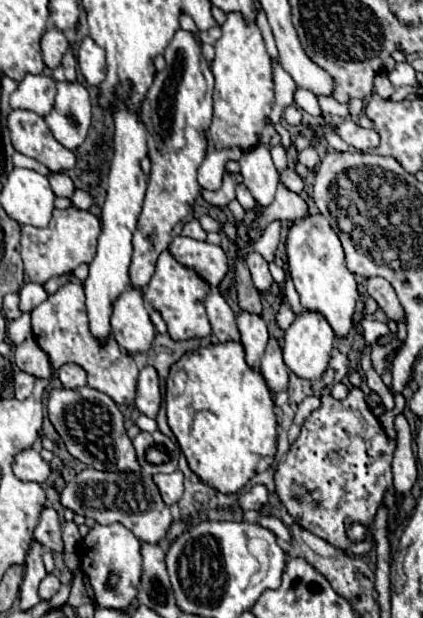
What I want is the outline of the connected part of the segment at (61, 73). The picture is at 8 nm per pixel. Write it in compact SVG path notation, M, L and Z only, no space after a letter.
M69 44L69 50L65 52L61 64L53 70L53 78L55 80L75 80L75 66L77 66L77 60L73 56L73 44Z

